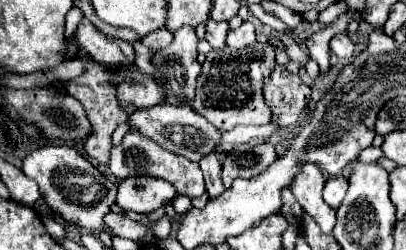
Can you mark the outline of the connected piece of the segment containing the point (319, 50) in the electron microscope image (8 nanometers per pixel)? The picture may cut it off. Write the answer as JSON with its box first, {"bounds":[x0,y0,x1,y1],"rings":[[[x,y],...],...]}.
{"bounds":[308,34,330,76],"rings":[[[316,34],[308,40],[308,52],[310,52],[310,58],[318,62],[320,66],[320,76],[328,74],[330,72],[330,50],[328,50],[328,42],[330,40],[320,40]]]}

